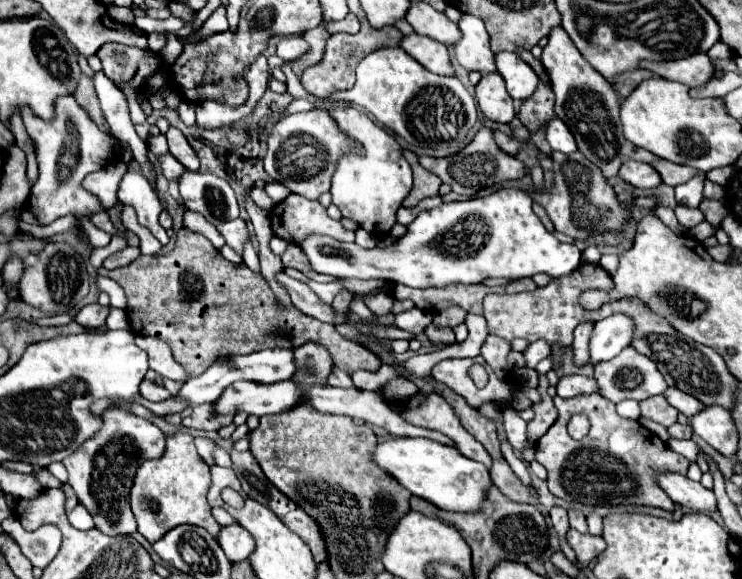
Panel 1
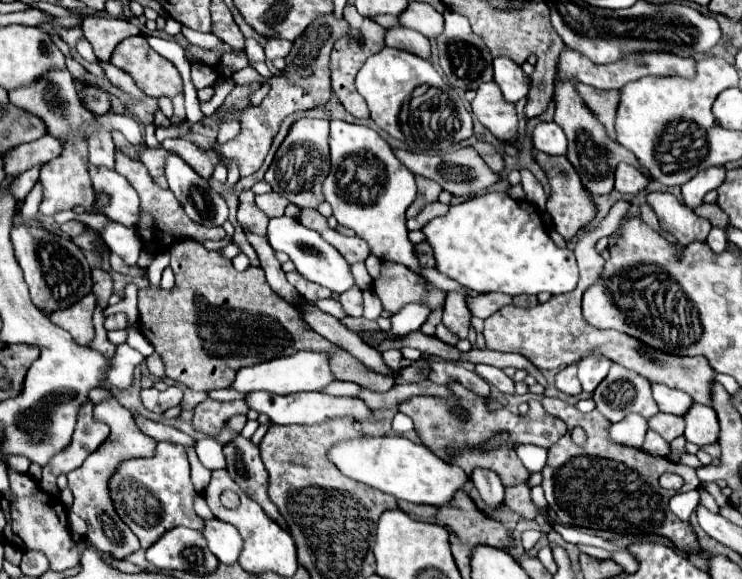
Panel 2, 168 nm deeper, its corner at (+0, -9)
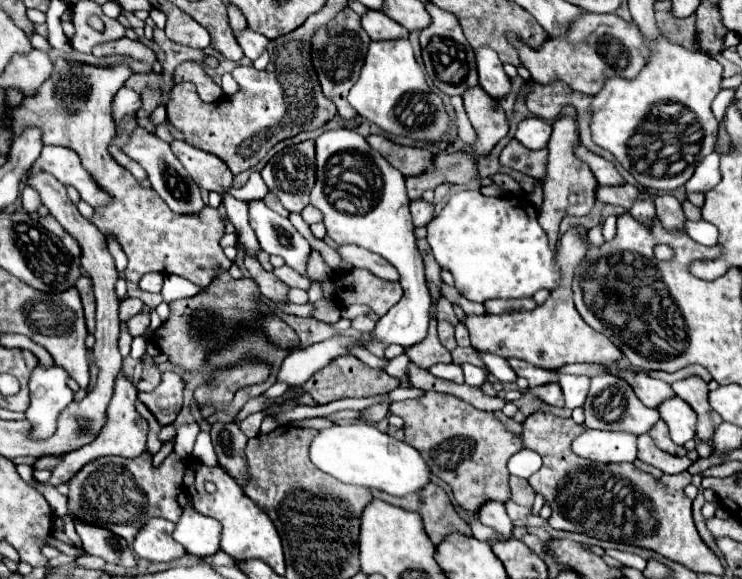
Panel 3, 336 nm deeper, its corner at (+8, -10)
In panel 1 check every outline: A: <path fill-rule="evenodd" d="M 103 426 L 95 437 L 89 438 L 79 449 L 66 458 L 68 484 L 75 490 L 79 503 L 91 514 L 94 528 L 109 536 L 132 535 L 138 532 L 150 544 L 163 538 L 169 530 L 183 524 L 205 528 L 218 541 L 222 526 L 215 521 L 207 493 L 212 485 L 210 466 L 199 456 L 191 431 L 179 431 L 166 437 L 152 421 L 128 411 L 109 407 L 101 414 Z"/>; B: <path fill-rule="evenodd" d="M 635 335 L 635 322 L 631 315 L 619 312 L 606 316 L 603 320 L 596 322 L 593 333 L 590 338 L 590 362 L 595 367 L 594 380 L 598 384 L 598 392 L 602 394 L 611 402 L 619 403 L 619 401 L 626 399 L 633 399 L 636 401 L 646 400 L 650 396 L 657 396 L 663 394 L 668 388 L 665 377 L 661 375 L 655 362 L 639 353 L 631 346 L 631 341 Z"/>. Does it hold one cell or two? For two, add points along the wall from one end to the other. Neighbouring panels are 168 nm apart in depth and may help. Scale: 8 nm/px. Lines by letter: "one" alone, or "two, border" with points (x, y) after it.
A: two, border (166, 437), (162, 455), (156, 459), (145, 460), (134, 473), (129, 506), (138, 529)
B: two, border (629, 345), (617, 355), (598, 361), (594, 365)

